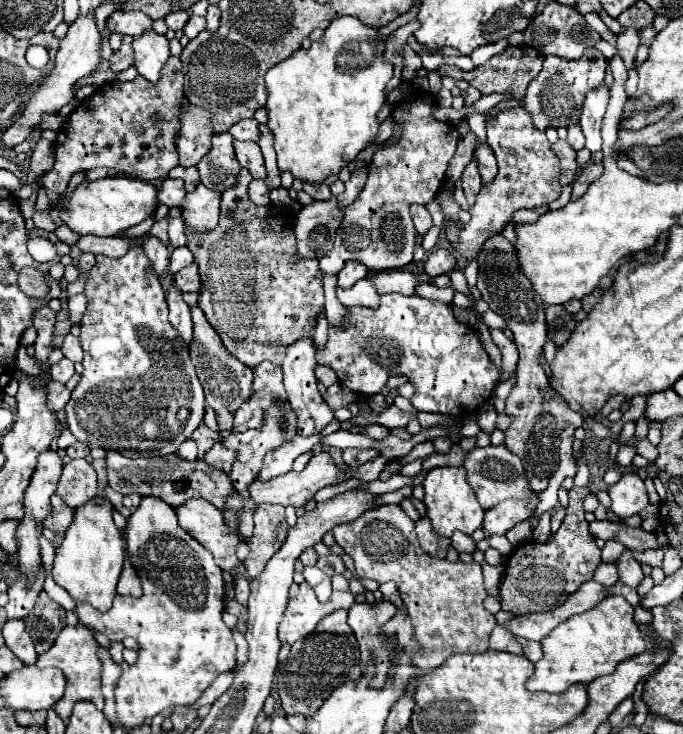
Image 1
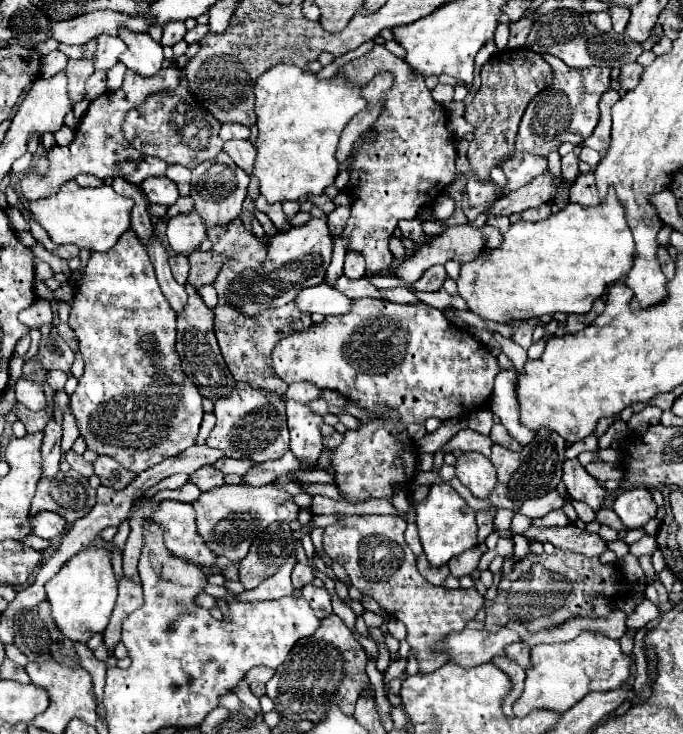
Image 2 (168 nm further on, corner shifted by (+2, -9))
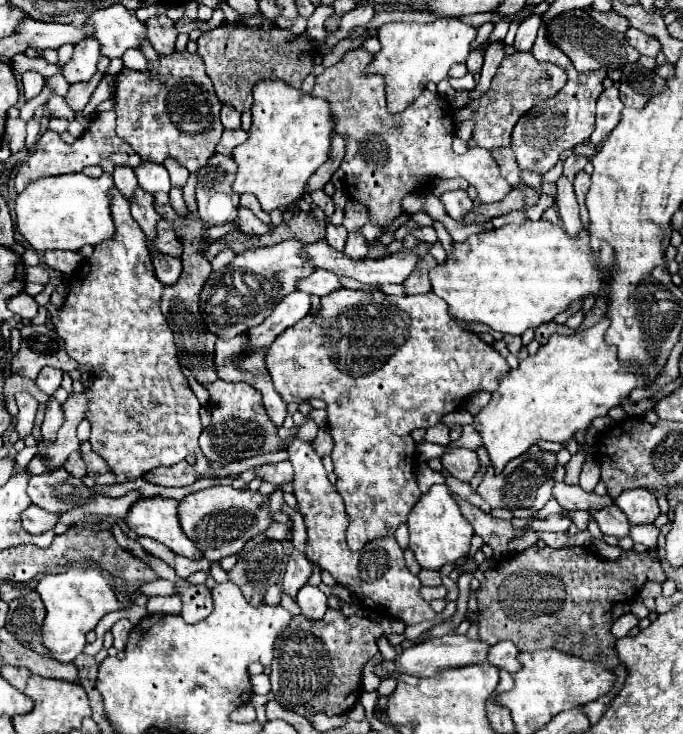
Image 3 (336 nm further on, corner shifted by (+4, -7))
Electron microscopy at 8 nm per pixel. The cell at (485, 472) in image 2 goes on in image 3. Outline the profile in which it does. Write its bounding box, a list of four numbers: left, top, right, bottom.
[440,448,480,482]

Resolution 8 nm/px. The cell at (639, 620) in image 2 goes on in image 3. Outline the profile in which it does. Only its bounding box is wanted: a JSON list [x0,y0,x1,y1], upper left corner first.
[612,614,638,638]

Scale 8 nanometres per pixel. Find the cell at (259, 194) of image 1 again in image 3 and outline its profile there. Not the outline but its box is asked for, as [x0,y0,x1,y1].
[238,208,270,234]

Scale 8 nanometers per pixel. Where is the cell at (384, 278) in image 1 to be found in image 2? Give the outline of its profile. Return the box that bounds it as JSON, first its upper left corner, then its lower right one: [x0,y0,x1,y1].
[334,276,384,298]

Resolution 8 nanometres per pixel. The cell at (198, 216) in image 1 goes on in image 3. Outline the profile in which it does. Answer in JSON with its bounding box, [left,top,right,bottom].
[152,220,182,258]

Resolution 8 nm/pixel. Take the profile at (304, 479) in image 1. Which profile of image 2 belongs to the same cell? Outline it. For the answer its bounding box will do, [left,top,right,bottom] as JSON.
[192,484,300,560]

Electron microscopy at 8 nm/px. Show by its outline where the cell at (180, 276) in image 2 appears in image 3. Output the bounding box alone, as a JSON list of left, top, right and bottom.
[152,256,182,284]

